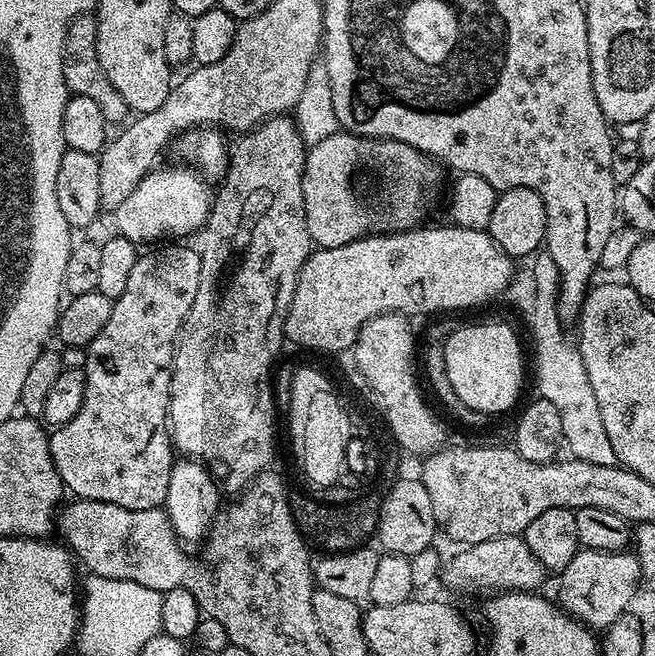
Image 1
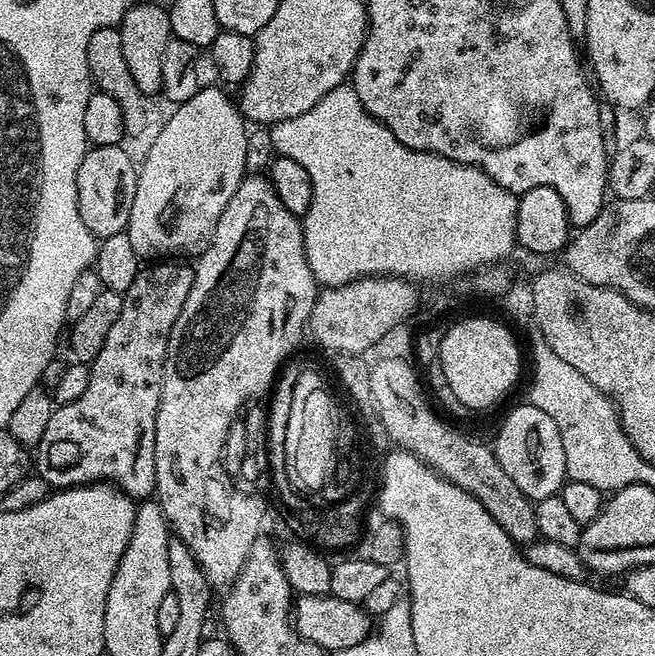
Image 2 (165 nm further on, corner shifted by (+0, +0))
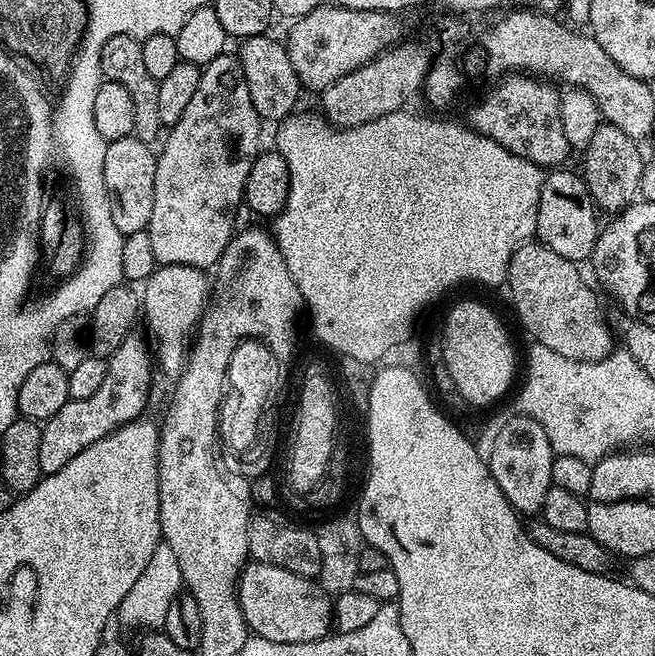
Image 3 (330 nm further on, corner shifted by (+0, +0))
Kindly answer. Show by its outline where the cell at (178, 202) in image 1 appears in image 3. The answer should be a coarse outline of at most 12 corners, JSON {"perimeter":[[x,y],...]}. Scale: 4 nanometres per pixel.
{"perimeter":[[239,59],[203,65],[167,129],[157,265],[215,269],[262,121]]}

